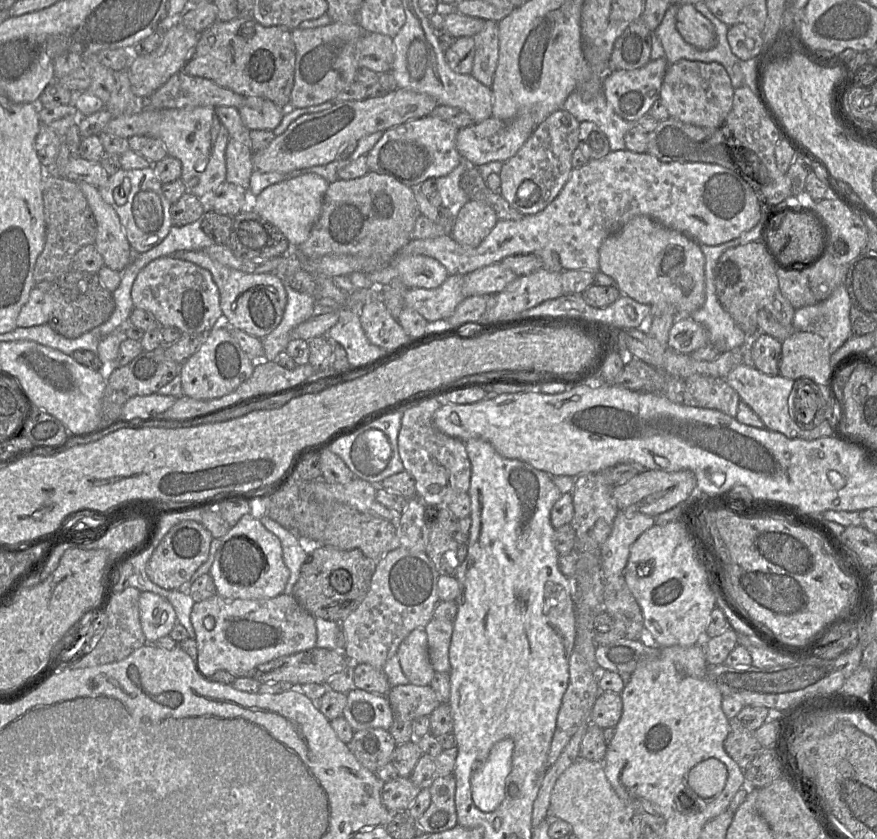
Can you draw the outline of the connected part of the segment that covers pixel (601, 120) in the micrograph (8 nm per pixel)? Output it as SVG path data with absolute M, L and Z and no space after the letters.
M575 90L568 95L562 109L571 113L580 122L595 123L608 138L610 151L625 150L624 136L635 124L616 114L602 94L584 100Z

